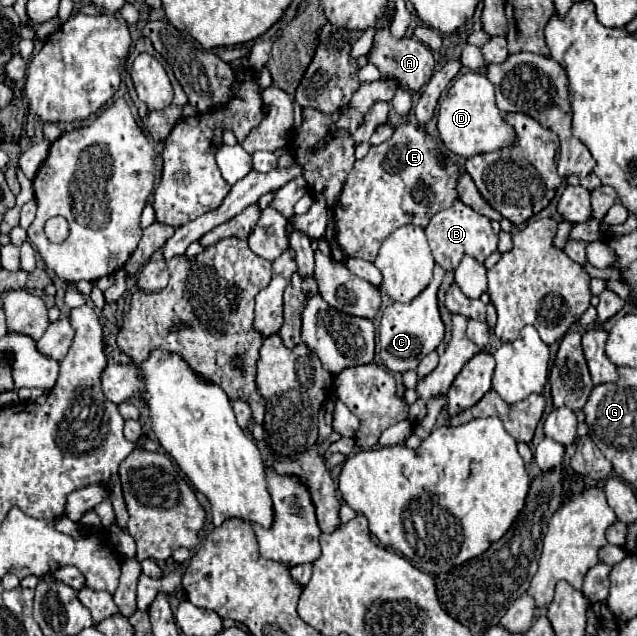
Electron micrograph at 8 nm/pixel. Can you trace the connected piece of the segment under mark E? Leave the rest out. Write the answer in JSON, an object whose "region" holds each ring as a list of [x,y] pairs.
{"region":[[[412,123],[398,125],[394,135],[386,143],[380,143],[378,147],[370,147],[366,157],[358,159],[346,177],[340,199],[334,205],[336,237],[338,237],[342,251],[348,257],[360,257],[366,261],[374,261],[378,255],[380,243],[392,231],[396,231],[398,227],[404,227],[404,225],[426,227],[428,221],[438,211],[448,209],[458,199],[456,183],[462,175],[464,175],[464,169],[456,161],[452,161],[450,157],[440,153],[438,143],[430,133],[426,133],[424,129],[420,129]]]}

